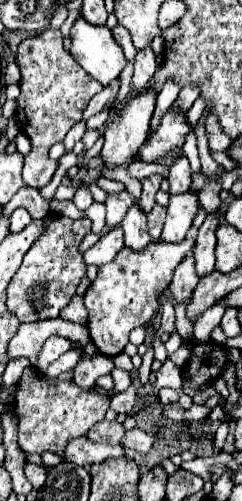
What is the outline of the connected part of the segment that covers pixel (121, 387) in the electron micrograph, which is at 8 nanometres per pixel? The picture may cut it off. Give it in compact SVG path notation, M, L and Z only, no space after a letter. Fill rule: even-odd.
M114 367L112 370L112 378L114 380L114 389L111 390L113 394L118 394L125 391L131 385L130 374L128 371Z

